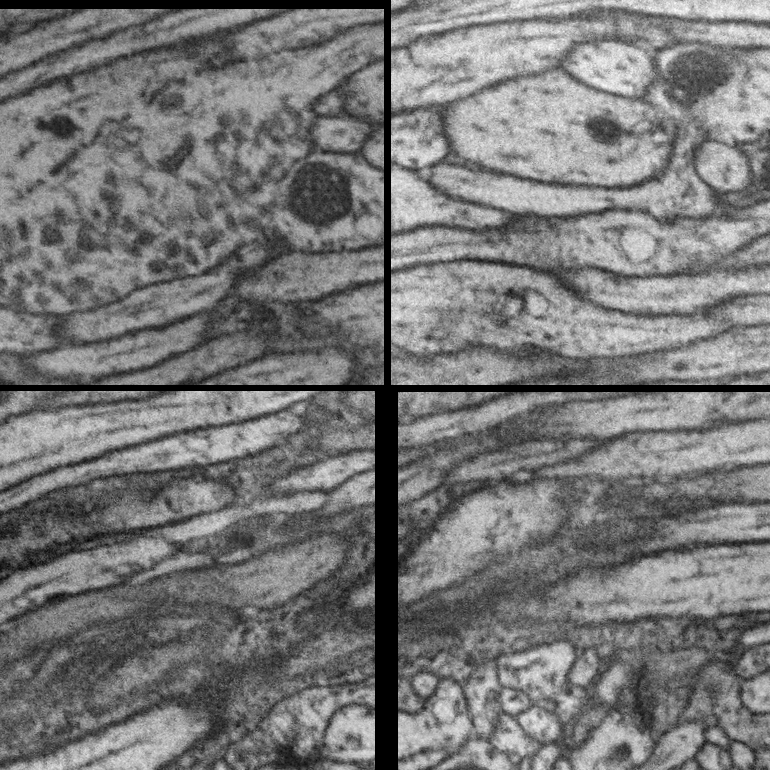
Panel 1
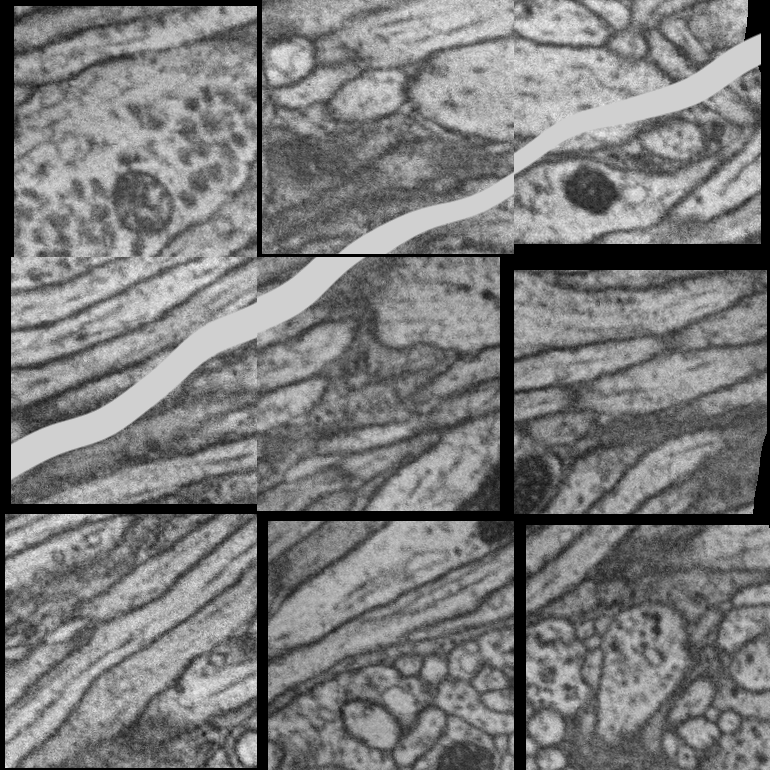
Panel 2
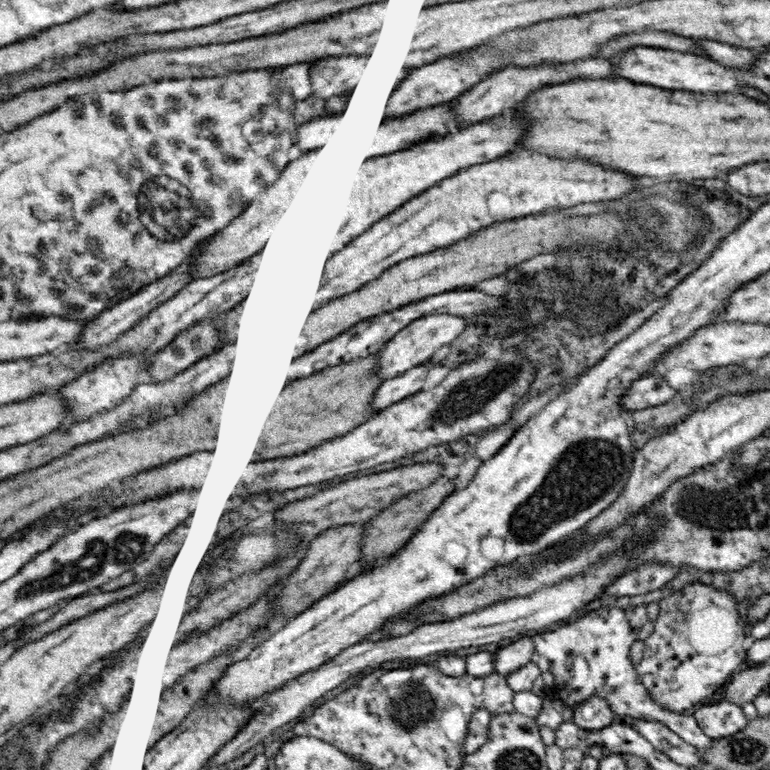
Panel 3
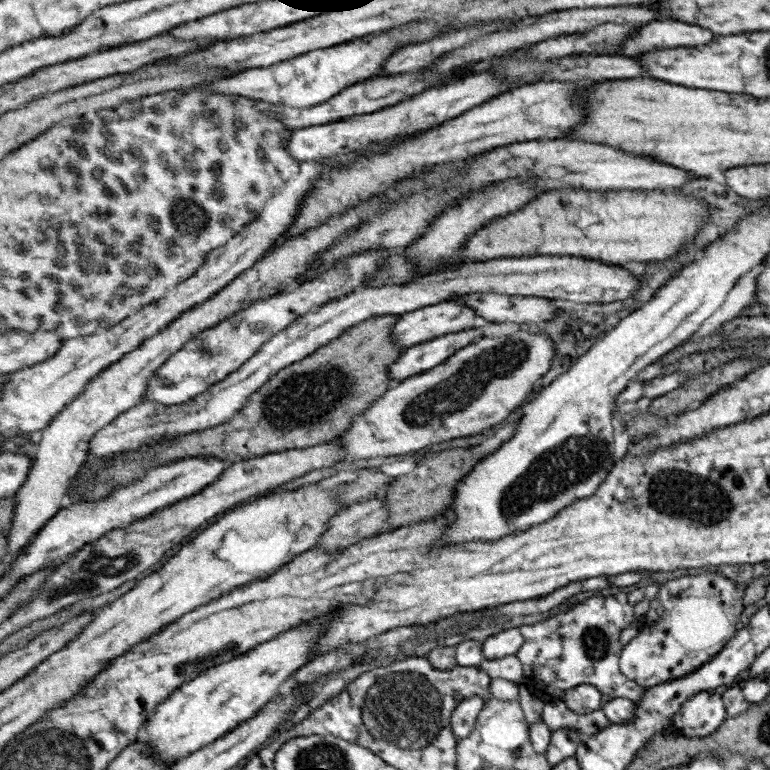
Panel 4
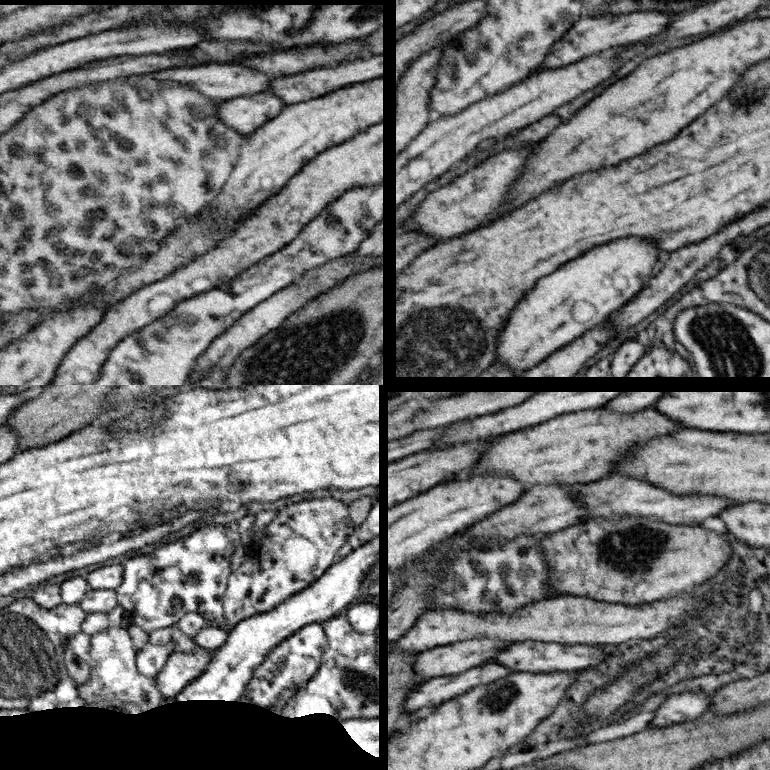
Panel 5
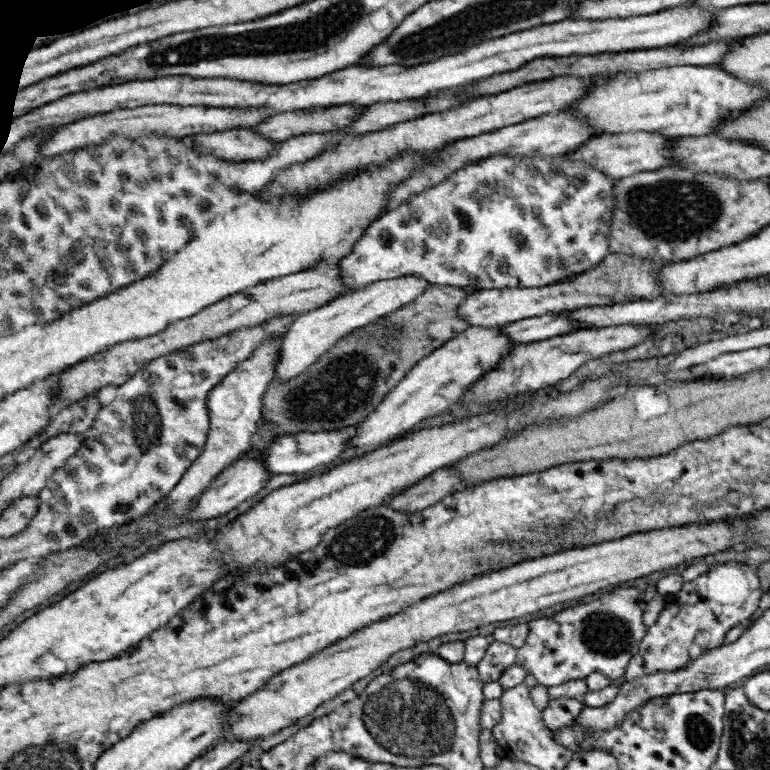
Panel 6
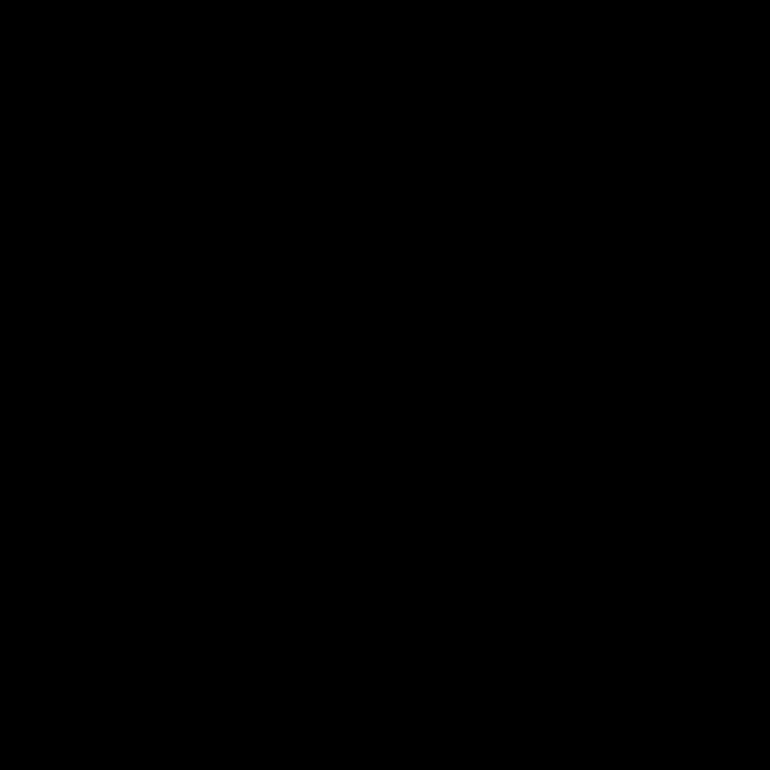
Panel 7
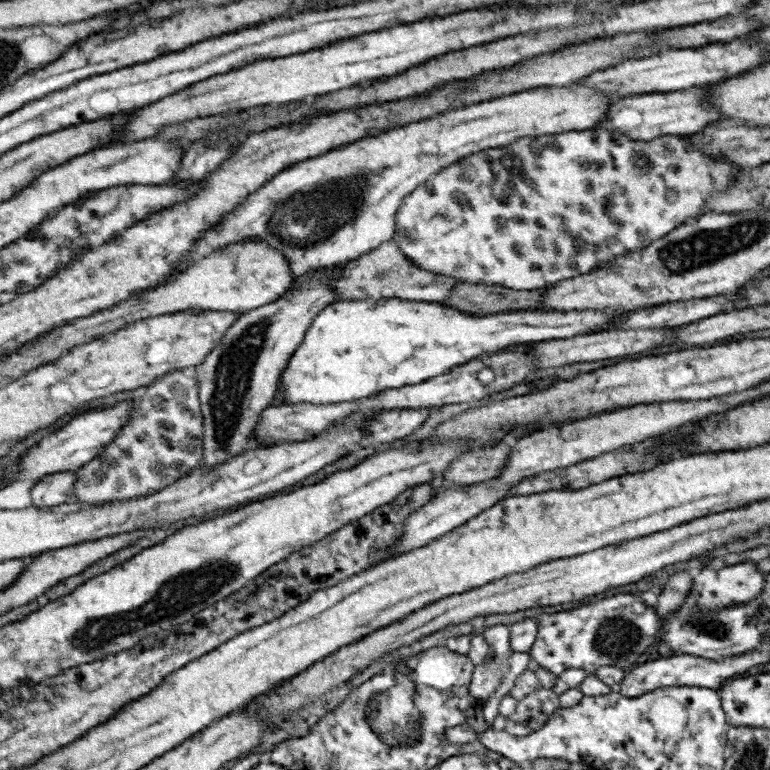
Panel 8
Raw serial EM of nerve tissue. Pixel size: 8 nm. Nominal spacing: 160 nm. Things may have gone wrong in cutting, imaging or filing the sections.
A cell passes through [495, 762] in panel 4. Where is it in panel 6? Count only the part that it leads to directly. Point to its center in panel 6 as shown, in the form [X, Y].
[520, 735]

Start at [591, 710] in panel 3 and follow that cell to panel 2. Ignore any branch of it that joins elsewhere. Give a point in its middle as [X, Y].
[547, 729]

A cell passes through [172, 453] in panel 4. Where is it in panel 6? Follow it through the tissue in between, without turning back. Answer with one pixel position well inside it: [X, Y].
[339, 390]

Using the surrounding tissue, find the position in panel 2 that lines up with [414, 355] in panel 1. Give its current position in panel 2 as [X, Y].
[354, 348]

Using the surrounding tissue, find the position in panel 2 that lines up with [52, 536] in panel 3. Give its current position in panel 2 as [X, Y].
[31, 544]

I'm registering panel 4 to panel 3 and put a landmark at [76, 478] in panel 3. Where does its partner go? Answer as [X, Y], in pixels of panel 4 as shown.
[85, 481]

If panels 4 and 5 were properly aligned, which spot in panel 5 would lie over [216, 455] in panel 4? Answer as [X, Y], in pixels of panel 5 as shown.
[596, 25]

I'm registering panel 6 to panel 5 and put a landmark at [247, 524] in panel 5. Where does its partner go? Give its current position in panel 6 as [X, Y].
[649, 591]

